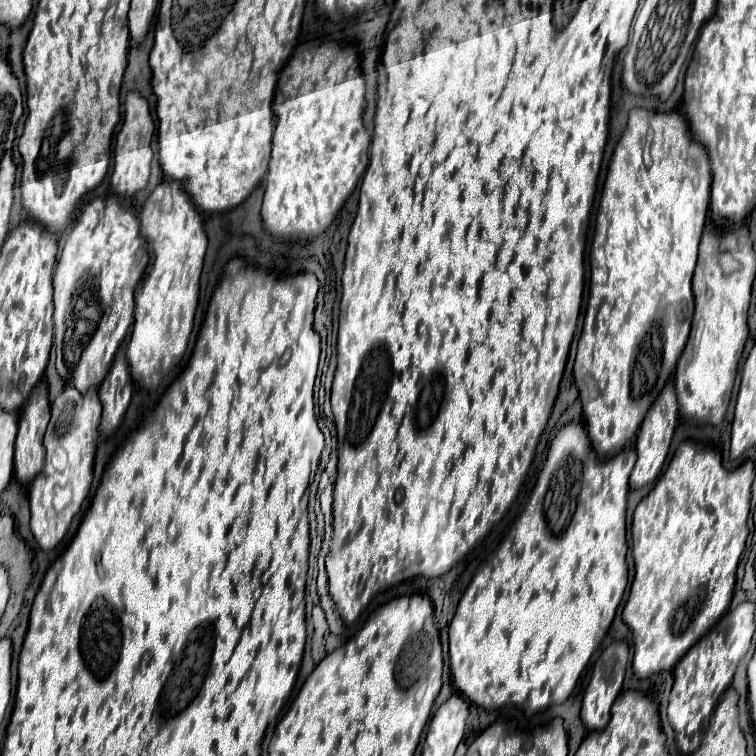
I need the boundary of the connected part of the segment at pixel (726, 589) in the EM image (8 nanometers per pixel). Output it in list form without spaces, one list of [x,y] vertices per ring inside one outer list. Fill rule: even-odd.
[[[682,442],[670,460],[664,476],[658,480],[654,490],[636,506],[632,522],[632,556],[636,562],[636,576],[630,588],[628,602],[624,606],[624,622],[634,634],[634,660],[632,670],[636,678],[648,678],[656,672],[670,670],[678,660],[694,646],[728,610],[734,584],[736,584],[736,566],[740,562],[742,550],[748,538],[748,514],[750,514],[750,486],[754,480],[754,464],[748,460],[740,470],[726,470],[722,458],[716,450],[706,448],[694,442]],[[712,580],[710,596],[710,616],[706,620],[694,620],[694,636],[674,636],[670,620],[674,620],[676,610],[686,604],[692,592],[706,588]]]

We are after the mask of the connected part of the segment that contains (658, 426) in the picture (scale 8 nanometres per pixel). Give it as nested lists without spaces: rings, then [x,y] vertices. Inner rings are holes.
[[[668,380],[664,390],[660,392],[660,396],[656,398],[656,402],[650,406],[650,410],[638,430],[638,438],[636,438],[638,460],[636,460],[636,466],[630,476],[630,488],[638,490],[658,478],[658,474],[666,462],[668,450],[670,450],[670,442],[672,442],[672,436],[676,430],[676,420],[678,420],[678,402],[676,402],[676,392],[674,392],[674,382]]]

